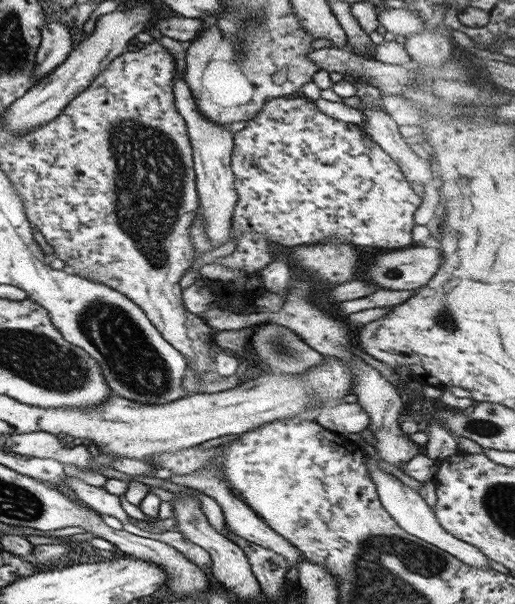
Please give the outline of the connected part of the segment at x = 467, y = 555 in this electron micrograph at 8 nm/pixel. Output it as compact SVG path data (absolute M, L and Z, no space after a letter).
M366 456L368 474L375 486L380 505L389 513L393 521L396 521L396 524L401 527L405 533L414 535L416 538L422 539L434 545L436 548L446 551L449 555L456 557L459 561L473 566L474 568L486 568L488 566L488 557L485 557L483 552L464 541L455 539L455 537L449 535L449 533L437 523L432 509L426 505L421 496L417 494L416 490L404 486L403 483L397 480L393 475L379 470L375 463L376 461L373 458Z

